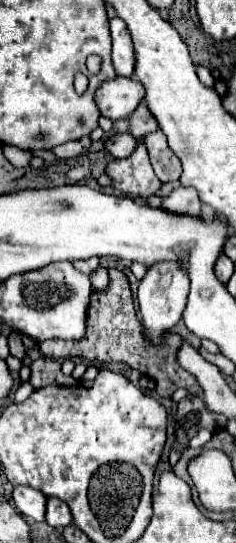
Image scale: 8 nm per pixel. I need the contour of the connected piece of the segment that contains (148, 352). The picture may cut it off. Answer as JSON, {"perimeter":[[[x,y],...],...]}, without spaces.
{"perimeter":[[[107,269],[109,271],[109,285],[103,291],[93,289],[89,299],[89,313],[87,313],[87,331],[85,337],[79,341],[63,341],[63,339],[49,339],[39,343],[43,355],[59,359],[59,357],[81,357],[87,361],[101,361],[101,363],[113,363],[123,361],[131,369],[139,369],[143,375],[151,377],[155,381],[155,389],[161,397],[169,397],[175,389],[183,387],[191,395],[201,395],[201,387],[197,379],[187,373],[177,363],[177,349],[181,346],[182,338],[175,333],[169,333],[161,345],[151,345],[141,335],[141,323],[135,315],[135,305],[129,289],[129,281],[123,271],[119,269]]]}

